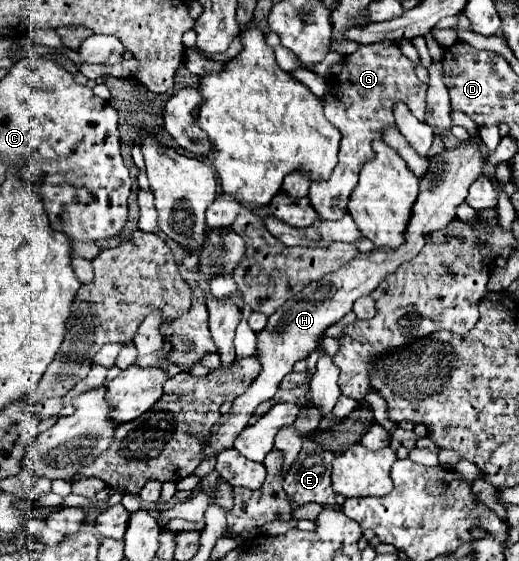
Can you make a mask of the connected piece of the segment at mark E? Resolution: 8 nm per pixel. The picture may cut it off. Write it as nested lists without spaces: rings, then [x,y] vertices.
[[[323,449],[315,453],[301,451],[285,477],[285,493],[299,505],[309,501],[319,505],[343,505],[345,497],[339,497],[331,487],[333,457],[331,451]]]

